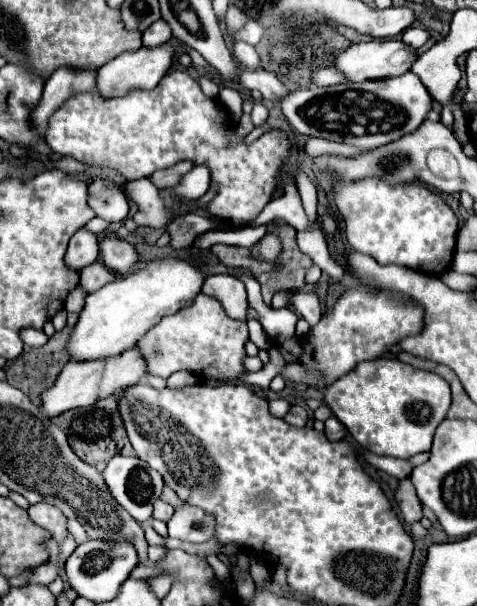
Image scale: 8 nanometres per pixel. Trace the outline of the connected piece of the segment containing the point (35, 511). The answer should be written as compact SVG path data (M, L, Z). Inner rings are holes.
M38 503L38 505L30 505L26 511L32 521L36 521L44 529L50 529L56 541L62 541L64 535L68 533L66 517L58 507L52 507L48 503Z

